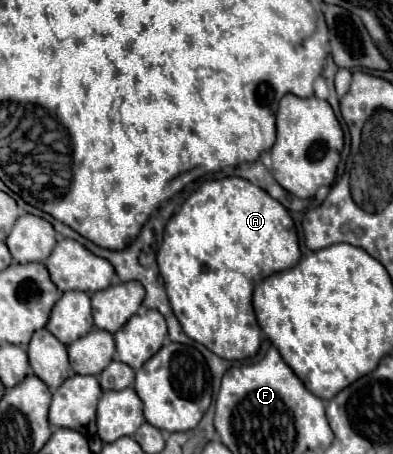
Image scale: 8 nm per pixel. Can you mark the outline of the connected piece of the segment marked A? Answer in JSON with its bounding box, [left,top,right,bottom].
[156,177,298,359]

